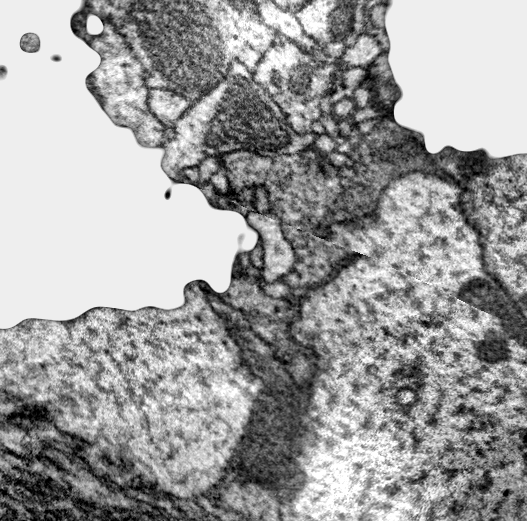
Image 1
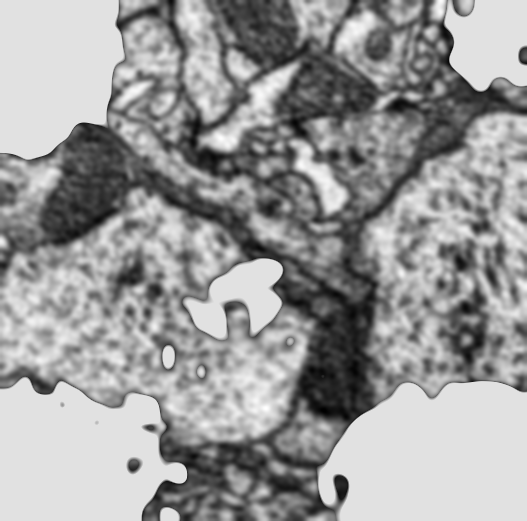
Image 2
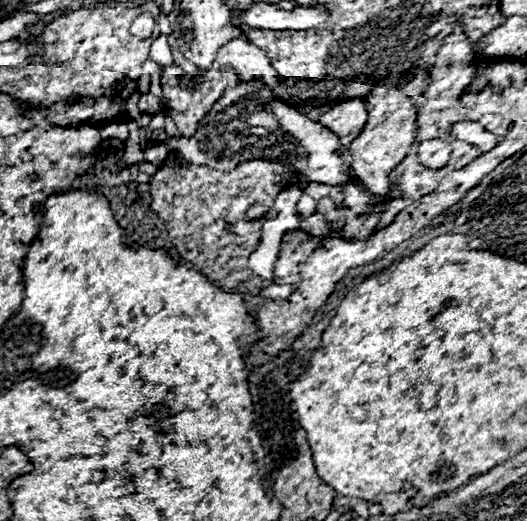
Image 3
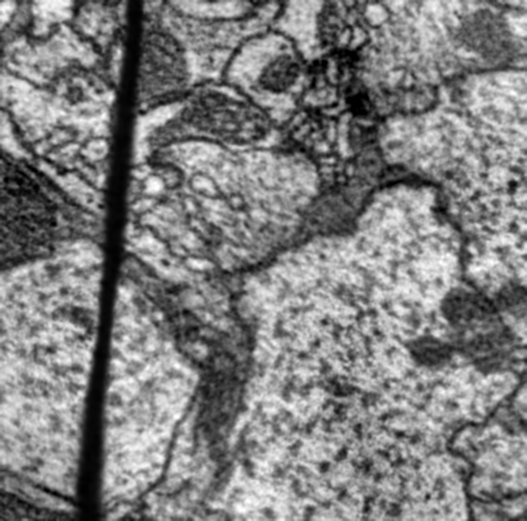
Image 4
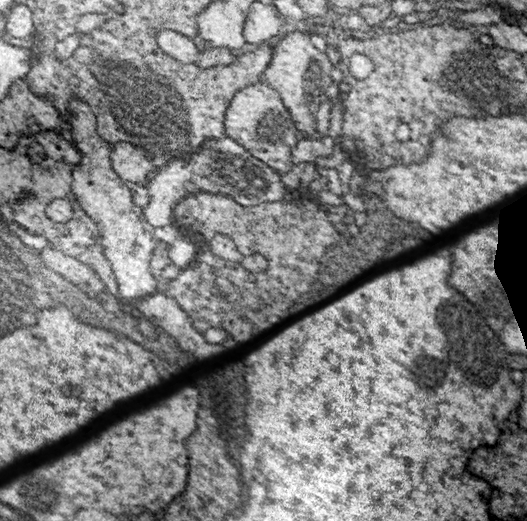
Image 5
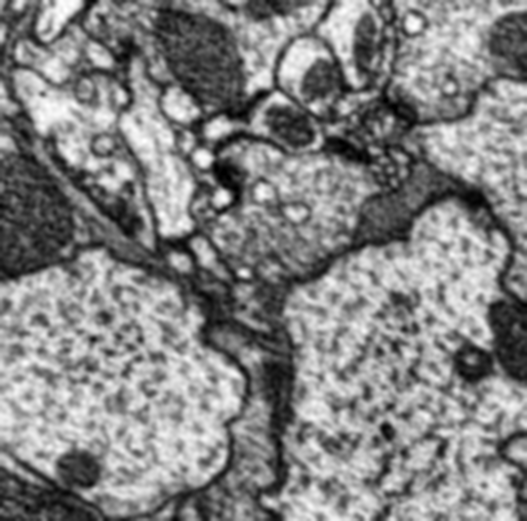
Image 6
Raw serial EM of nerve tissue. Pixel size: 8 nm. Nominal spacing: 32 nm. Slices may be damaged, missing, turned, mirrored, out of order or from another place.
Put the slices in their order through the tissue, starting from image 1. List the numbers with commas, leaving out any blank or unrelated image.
1, 2, 3, 4, 5, 6

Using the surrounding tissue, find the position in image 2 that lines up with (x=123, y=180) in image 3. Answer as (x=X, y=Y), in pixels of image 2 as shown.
(x=453, y=108)

